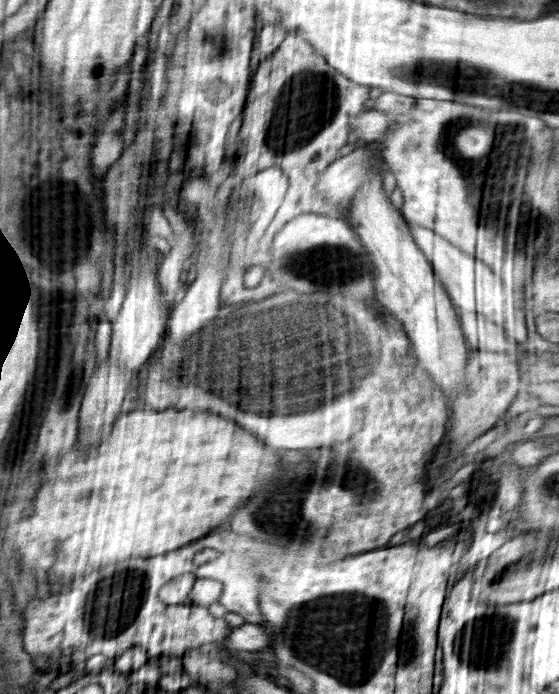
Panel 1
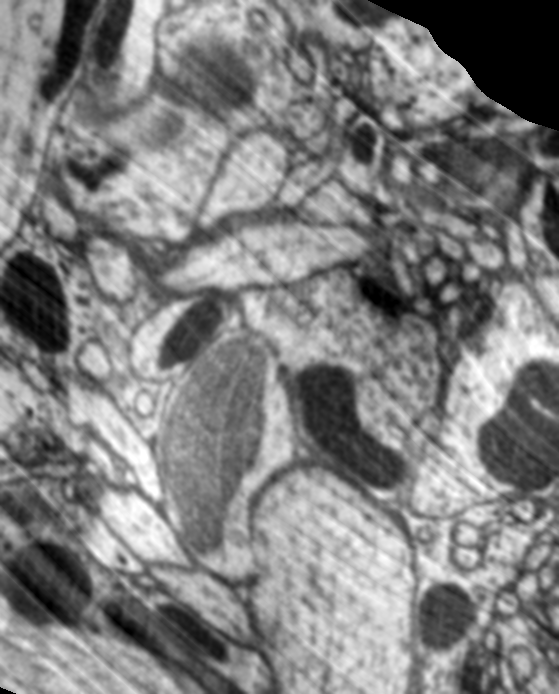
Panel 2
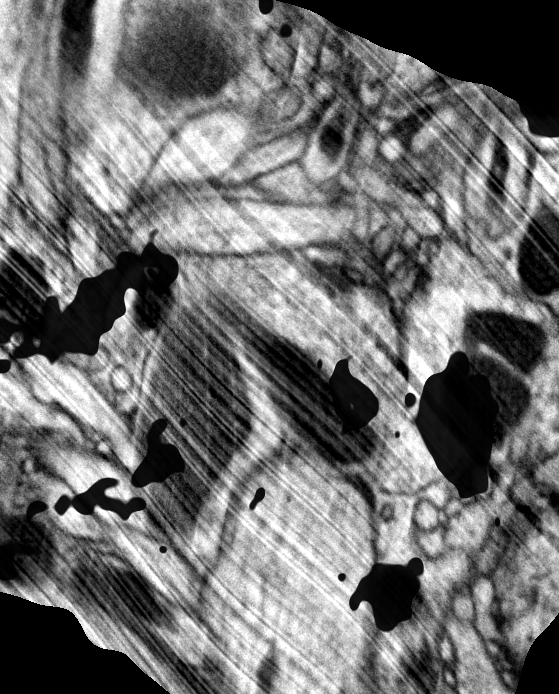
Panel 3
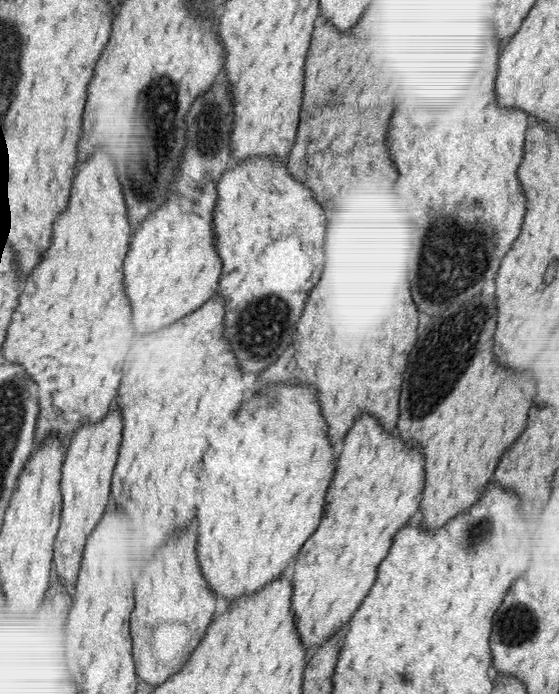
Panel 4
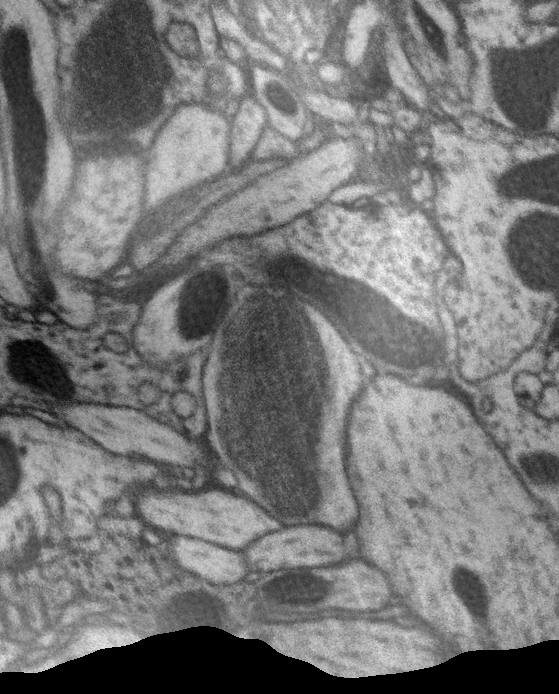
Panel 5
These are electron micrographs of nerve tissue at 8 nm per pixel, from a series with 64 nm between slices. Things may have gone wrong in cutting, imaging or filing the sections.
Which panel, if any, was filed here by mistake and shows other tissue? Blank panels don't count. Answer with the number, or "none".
4

